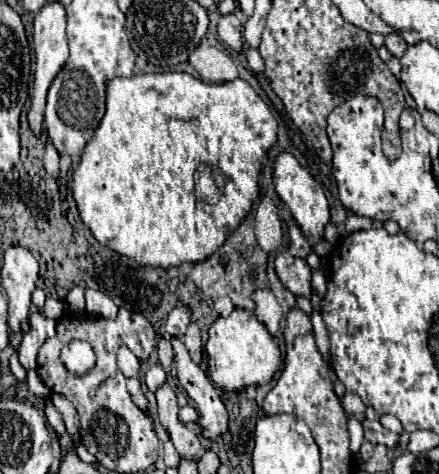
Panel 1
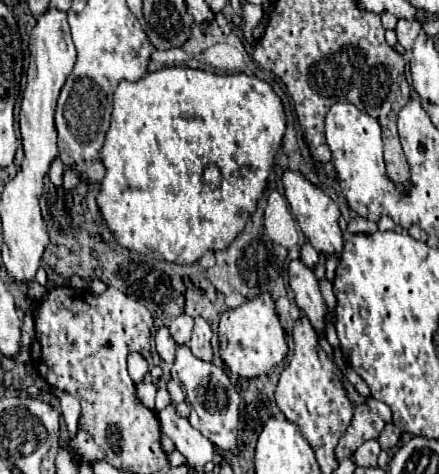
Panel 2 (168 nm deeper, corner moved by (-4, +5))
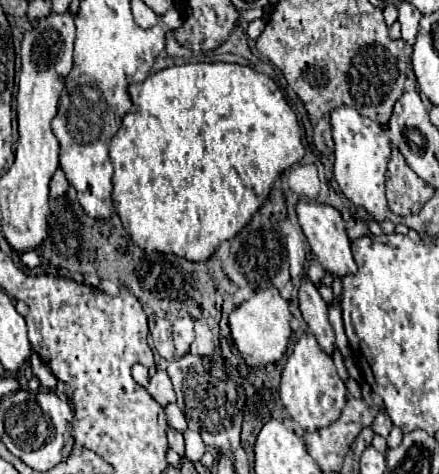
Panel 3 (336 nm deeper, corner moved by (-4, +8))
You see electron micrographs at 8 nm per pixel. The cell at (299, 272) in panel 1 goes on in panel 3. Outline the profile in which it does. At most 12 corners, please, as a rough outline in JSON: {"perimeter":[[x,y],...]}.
{"perimeter":[[305,280],[299,308],[321,350],[335,352],[335,334],[327,304]]}

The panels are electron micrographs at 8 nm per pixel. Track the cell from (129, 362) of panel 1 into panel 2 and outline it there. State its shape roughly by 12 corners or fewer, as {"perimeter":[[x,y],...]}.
{"perimeter":[[141,353],[127,357],[129,375],[135,383],[149,373]]}

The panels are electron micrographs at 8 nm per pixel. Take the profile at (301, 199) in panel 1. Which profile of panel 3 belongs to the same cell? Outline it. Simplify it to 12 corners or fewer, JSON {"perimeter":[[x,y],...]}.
{"perimeter":[[299,202],[315,260],[333,276],[357,272],[333,206]]}

